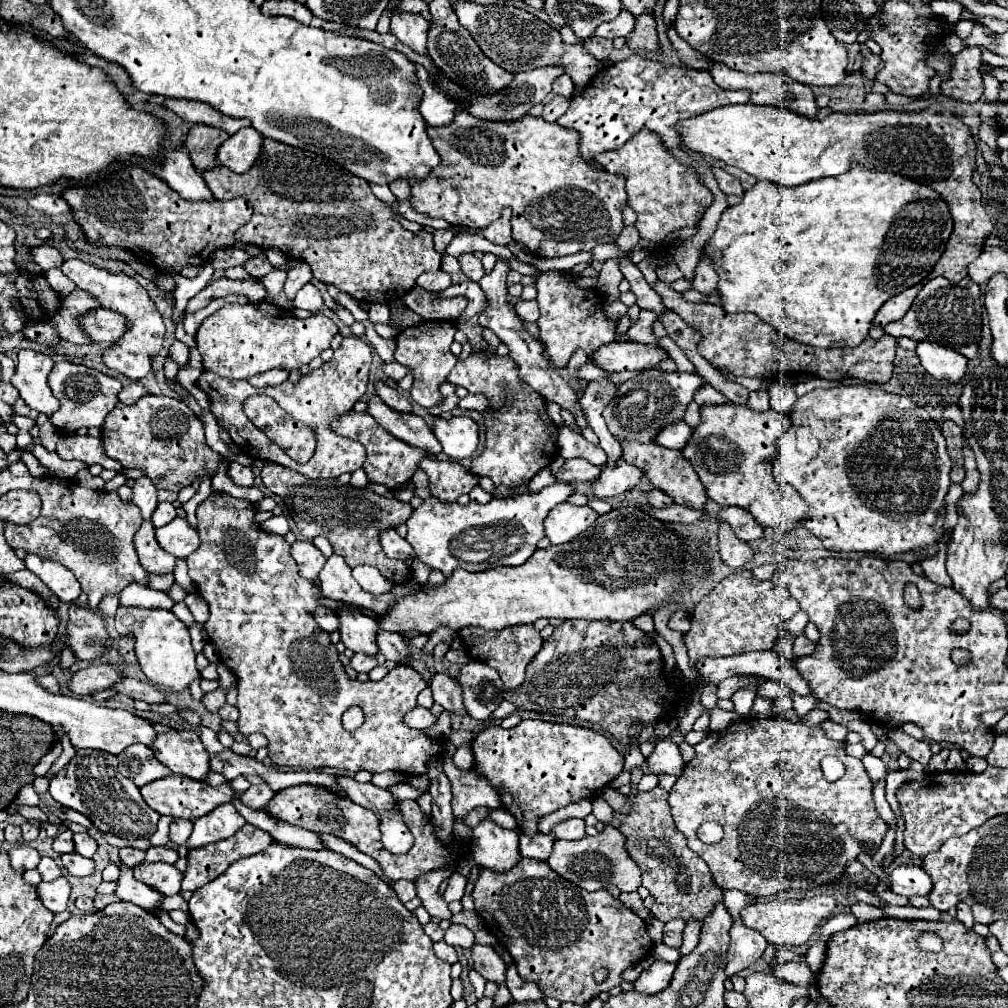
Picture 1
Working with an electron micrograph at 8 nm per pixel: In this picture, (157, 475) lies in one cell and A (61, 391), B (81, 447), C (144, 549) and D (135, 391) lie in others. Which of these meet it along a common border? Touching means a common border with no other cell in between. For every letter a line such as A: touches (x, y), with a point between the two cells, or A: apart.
A: touches (107, 414)
B: touches (105, 453)
C: apart
D: touches (134, 402)

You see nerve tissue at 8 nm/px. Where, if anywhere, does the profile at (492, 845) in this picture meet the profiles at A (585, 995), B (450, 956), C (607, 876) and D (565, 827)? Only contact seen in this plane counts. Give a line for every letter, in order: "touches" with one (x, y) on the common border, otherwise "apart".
A: touches (499, 871)
B: apart
C: apart
D: apart

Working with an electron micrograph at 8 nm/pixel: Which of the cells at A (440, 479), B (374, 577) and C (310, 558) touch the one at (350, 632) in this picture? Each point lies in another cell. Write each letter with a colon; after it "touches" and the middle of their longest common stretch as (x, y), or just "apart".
A: apart
B: apart
C: apart

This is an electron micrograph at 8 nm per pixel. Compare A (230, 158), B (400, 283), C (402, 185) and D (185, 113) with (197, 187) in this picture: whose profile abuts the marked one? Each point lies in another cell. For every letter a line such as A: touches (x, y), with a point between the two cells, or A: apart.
A: apart
B: touches (207, 186)
C: apart
D: apart

